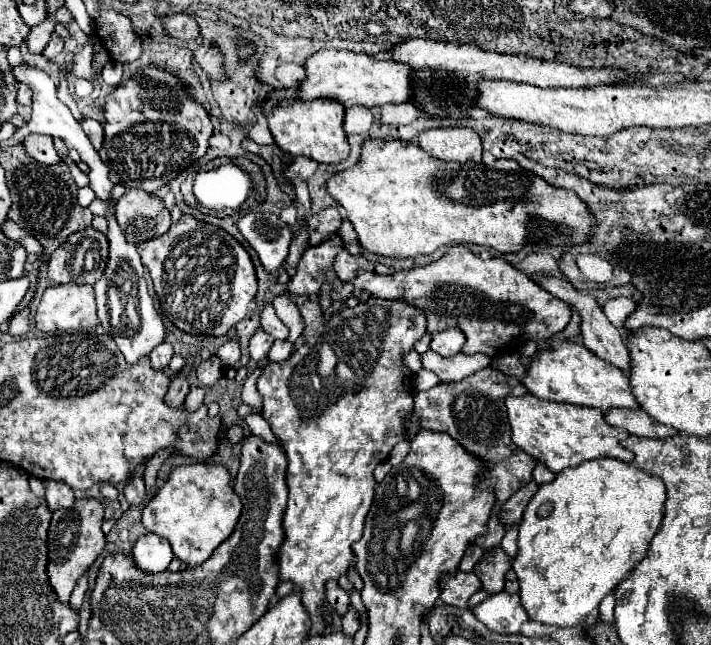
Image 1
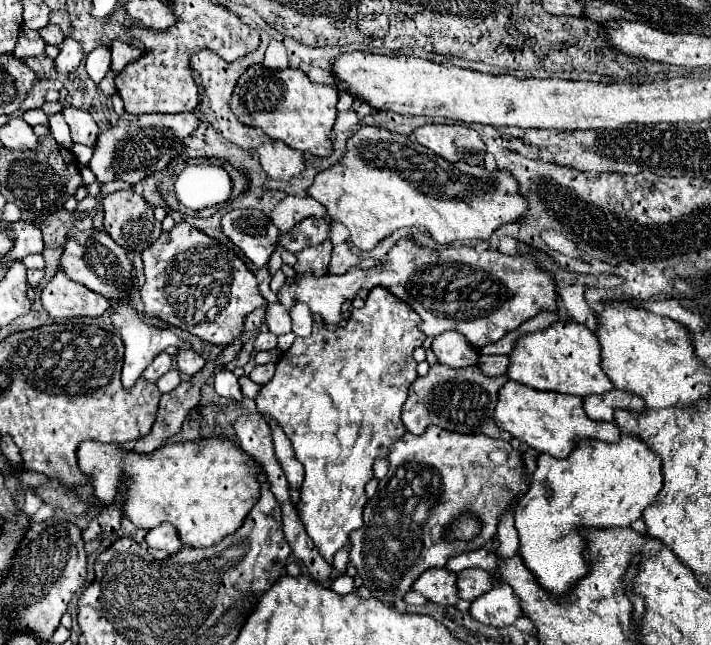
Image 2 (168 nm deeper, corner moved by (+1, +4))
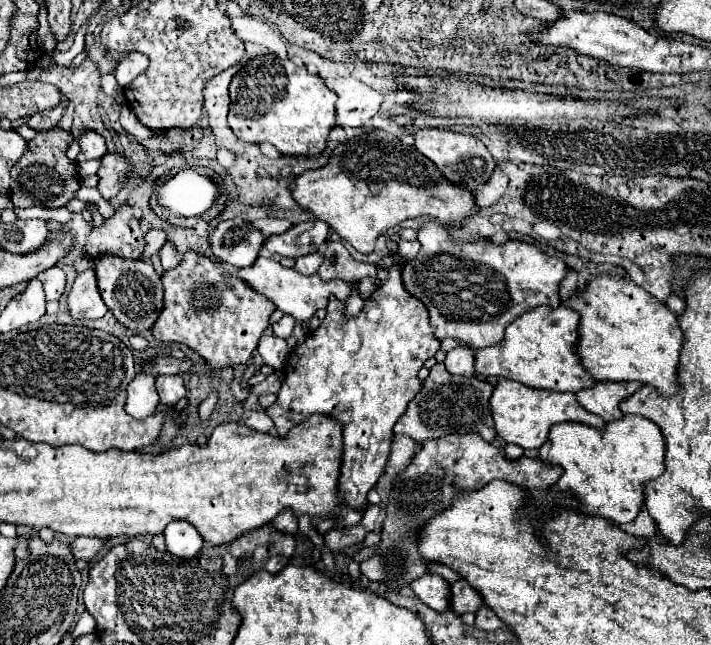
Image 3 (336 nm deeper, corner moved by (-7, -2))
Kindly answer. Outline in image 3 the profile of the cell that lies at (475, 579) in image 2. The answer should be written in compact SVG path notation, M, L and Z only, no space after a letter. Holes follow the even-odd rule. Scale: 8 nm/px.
M457 580L451 584L451 610L457 614L465 612L477 612L481 608L481 596L473 592L465 580Z

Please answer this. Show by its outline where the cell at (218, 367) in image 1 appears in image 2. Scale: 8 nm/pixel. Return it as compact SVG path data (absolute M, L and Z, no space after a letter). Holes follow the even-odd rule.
M179 350L179 354L177 354L177 368L179 368L179 372L185 372L185 374L193 376L203 366L205 366L205 360L197 352L193 352L193 350Z

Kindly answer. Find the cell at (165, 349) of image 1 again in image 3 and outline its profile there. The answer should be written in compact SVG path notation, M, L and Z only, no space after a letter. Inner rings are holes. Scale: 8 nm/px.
M159 376L155 380L155 388L161 404L165 406L175 406L187 394L181 376Z

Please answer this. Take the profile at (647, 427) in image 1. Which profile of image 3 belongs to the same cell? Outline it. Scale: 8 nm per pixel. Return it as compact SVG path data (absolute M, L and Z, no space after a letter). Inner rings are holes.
M595 382L591 388L583 388L575 396L583 408L609 422L619 418L619 402L639 388L639 382Z

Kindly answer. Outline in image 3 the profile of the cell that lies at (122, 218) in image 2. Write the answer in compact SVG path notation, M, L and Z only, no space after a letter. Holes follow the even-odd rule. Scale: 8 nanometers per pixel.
M123 204L109 220L105 220L99 228L91 230L87 244L83 246L83 252L89 260L95 260L97 256L105 254L129 260L139 258L145 248L145 230L147 228L141 224L141 220L133 216L133 208Z

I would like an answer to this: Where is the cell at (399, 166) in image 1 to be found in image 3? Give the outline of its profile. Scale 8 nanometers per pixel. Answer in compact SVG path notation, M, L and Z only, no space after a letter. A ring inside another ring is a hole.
M371 130L369 134L339 144L323 168L307 170L295 178L291 186L291 196L301 208L311 212L317 220L327 222L345 242L349 242L361 254L373 252L375 240L381 234L385 234L387 228L401 224L407 218L431 216L447 226L461 226L463 218L475 214L473 194L469 194L461 186L449 184L437 172L437 168L433 168L433 162L429 158L421 156L415 148L405 148L399 138L383 130Z

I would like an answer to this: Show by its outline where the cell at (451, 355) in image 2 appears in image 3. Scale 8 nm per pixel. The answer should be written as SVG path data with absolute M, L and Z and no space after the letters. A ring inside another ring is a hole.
M453 348L447 352L445 358L445 368L451 374L459 374L459 376L475 376L475 368L473 368L473 350L469 348Z

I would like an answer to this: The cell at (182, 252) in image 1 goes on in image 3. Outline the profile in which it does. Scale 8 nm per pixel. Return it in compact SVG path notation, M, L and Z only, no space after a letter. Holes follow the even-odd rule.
M185 252L181 264L163 274L163 288L165 308L151 330L153 336L159 342L185 344L211 368L245 364L269 328L269 316L275 310L273 304L257 296L253 288L245 288L241 280L233 280L233 274L229 274L223 264L195 252Z

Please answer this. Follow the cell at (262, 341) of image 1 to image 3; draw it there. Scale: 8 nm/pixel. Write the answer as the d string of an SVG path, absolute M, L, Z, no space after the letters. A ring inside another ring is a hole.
M265 334L259 340L257 352L263 358L263 362L269 364L269 366L273 366L275 370L281 370L285 366L285 360L287 360L287 354L289 354L285 340L277 338L275 334Z

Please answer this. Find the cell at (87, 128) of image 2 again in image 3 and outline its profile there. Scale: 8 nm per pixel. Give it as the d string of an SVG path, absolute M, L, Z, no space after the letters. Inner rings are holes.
M85 132L79 146L81 146L81 152L77 157L78 163L87 162L87 160L101 160L107 154L105 140L97 132Z

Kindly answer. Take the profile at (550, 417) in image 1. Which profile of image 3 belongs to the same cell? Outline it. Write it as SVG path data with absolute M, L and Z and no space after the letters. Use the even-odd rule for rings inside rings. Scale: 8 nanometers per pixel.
M499 378L491 400L489 400L491 412L493 412L493 422L497 434L509 442L517 444L521 448L541 448L541 444L547 440L549 428L557 422L583 422L595 428L603 428L603 418L597 414L587 412L581 404L577 404L575 394L571 392L555 392L555 390L535 390L523 384L517 384L513 380Z

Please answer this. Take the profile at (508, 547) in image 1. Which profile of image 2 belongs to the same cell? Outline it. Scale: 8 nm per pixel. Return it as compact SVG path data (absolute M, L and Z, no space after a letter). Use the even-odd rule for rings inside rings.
M499 582L493 590L481 594L471 602L469 614L483 624L503 628L521 618L523 608L515 590L507 582Z

